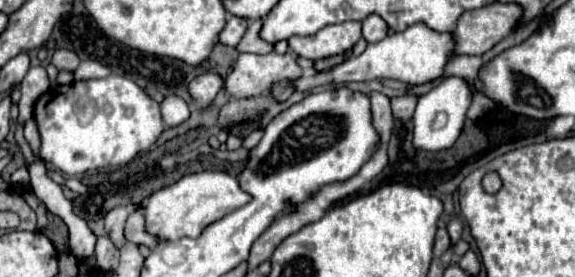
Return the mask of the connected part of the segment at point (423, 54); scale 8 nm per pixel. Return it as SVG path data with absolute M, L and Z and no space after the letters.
M417 23L405 31L394 32L387 35L379 43L367 45L367 49L359 57L349 57L341 65L335 65L333 69L319 71L315 75L303 75L295 81L291 81L293 91L307 93L321 85L341 85L349 81L369 81L369 79L397 79L407 85L421 85L427 81L437 79L443 73L443 65L451 59L453 51L453 35L451 33L437 33L429 31L423 23Z

